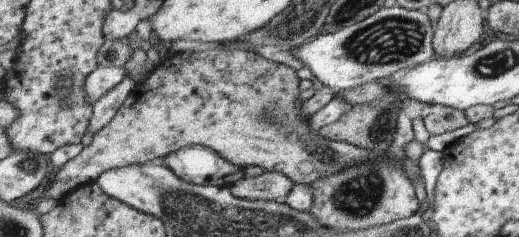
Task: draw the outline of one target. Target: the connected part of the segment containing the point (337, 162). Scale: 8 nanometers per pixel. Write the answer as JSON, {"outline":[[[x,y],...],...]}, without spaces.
{"outline":[[[215,48],[201,53],[173,54],[159,63],[144,82],[138,84],[117,117],[94,135],[90,145],[83,147],[75,158],[57,171],[50,187],[35,202],[38,204],[46,198],[60,201],[78,187],[96,182],[105,173],[104,169],[162,161],[170,153],[193,146],[212,149],[223,159],[242,168],[259,166],[267,172],[282,172],[296,184],[312,184],[342,168],[383,154],[327,139],[322,137],[321,131],[312,131],[308,123],[311,117],[305,119],[305,115],[301,114],[304,102],[300,101],[299,87],[298,73],[290,65],[268,61],[252,51]]]}

